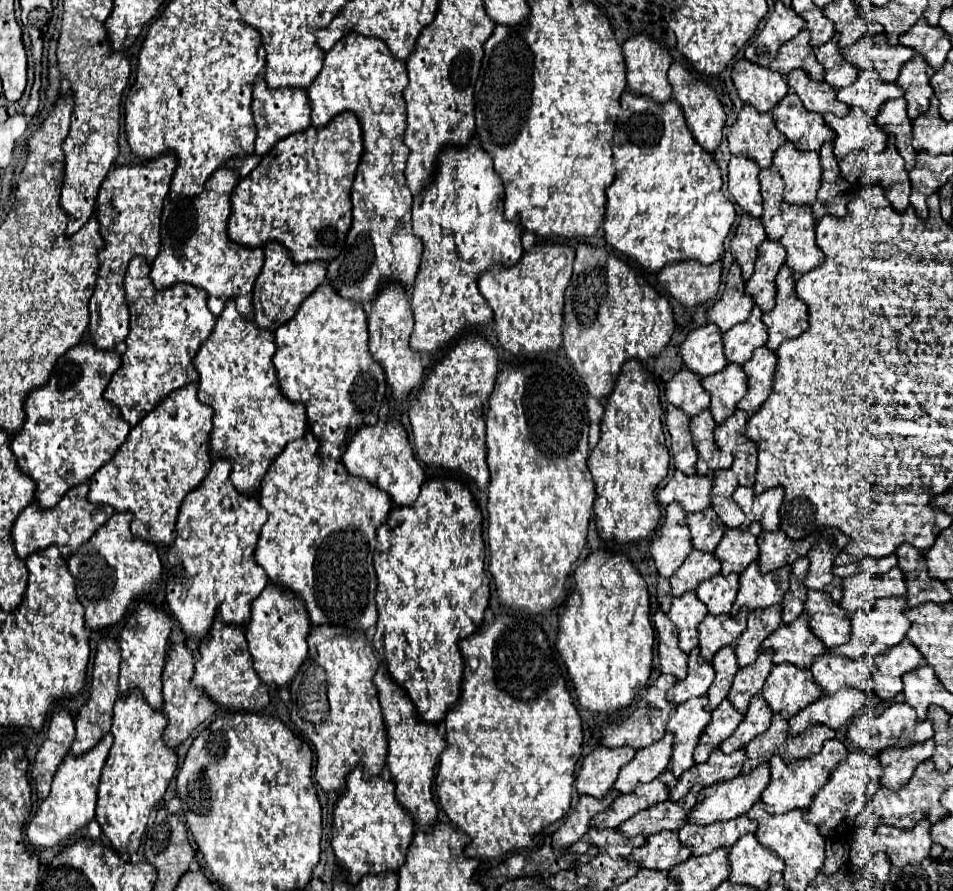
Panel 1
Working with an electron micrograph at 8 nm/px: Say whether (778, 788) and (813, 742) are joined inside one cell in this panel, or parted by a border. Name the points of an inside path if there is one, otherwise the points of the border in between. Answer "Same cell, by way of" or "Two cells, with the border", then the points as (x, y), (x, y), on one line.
Two cells, with the border (768, 763), (774, 756), (781, 757), (782, 761), (786, 764), (800, 761), (803, 758), (812, 758), (815, 754), (821, 752), (827, 740), (836, 738)

